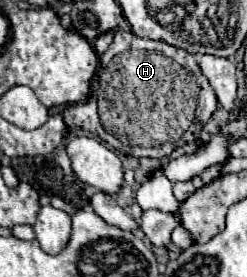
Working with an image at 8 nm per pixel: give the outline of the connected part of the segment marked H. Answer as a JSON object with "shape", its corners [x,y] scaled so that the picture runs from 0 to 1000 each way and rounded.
{"shape":[[[478,108],[462,123],[462,152],[445,173],[405,195],[413,217],[413,274],[397,296],[389,339],[364,347],[340,375],[283,375],[259,390],[259,440],[267,455],[316,455],[405,505],[437,513],[462,542],[502,549],[518,563],[575,563],[575,542],[640,542],[640,527],[680,520],[680,534],[729,534],[745,527],[745,484],[753,477],[802,477],[810,491],[818,455],[850,433],[858,404],[883,383],[883,361],[842,303],[842,289],[818,274],[802,231],[785,224],[777,195],[704,166],[680,166],[640,144],[599,144],[543,130],[534,116]]]}

